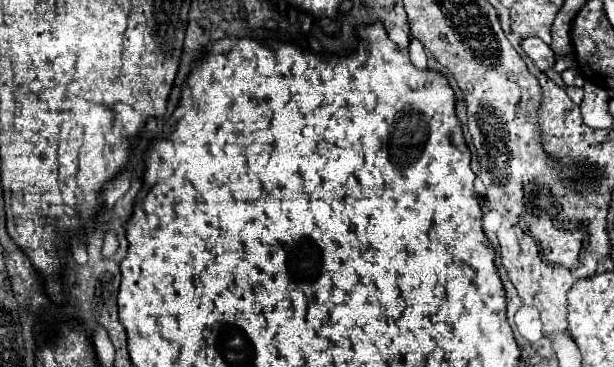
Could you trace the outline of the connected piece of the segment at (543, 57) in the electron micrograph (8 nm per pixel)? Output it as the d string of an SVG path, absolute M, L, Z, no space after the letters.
M525 38L521 42L521 48L539 70L547 70L555 64L555 52L541 38Z

